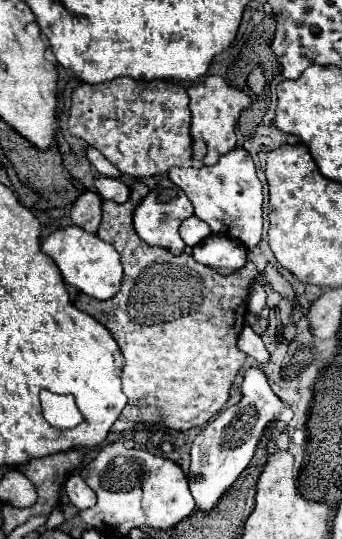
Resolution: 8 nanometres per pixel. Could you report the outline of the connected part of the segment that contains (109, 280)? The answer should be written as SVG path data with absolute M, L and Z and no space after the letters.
M76 225L64 227L54 231L48 239L42 241L42 251L58 265L58 269L62 271L62 277L66 283L70 283L72 287L80 289L82 293L106 301L112 299L118 289L120 289L120 281L122 281L122 263L120 263L120 255L116 253L116 249L102 241L98 235L86 233Z

